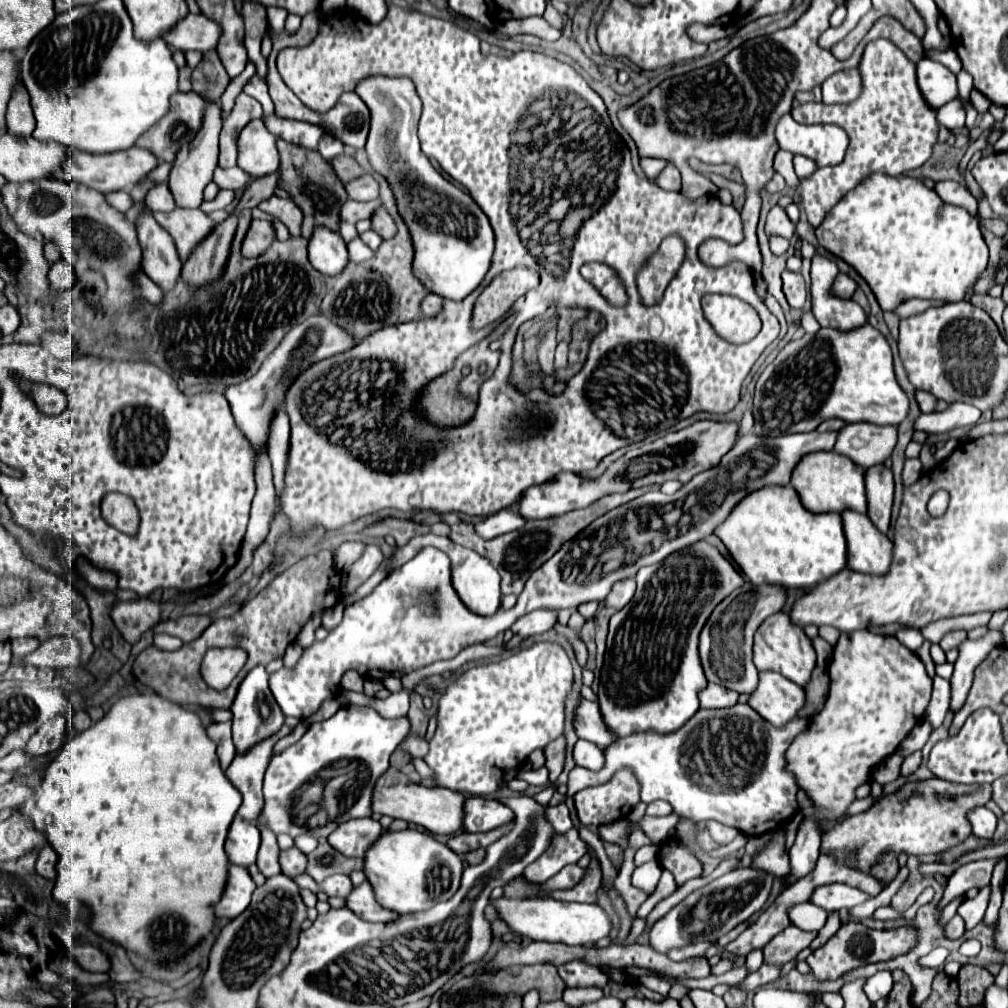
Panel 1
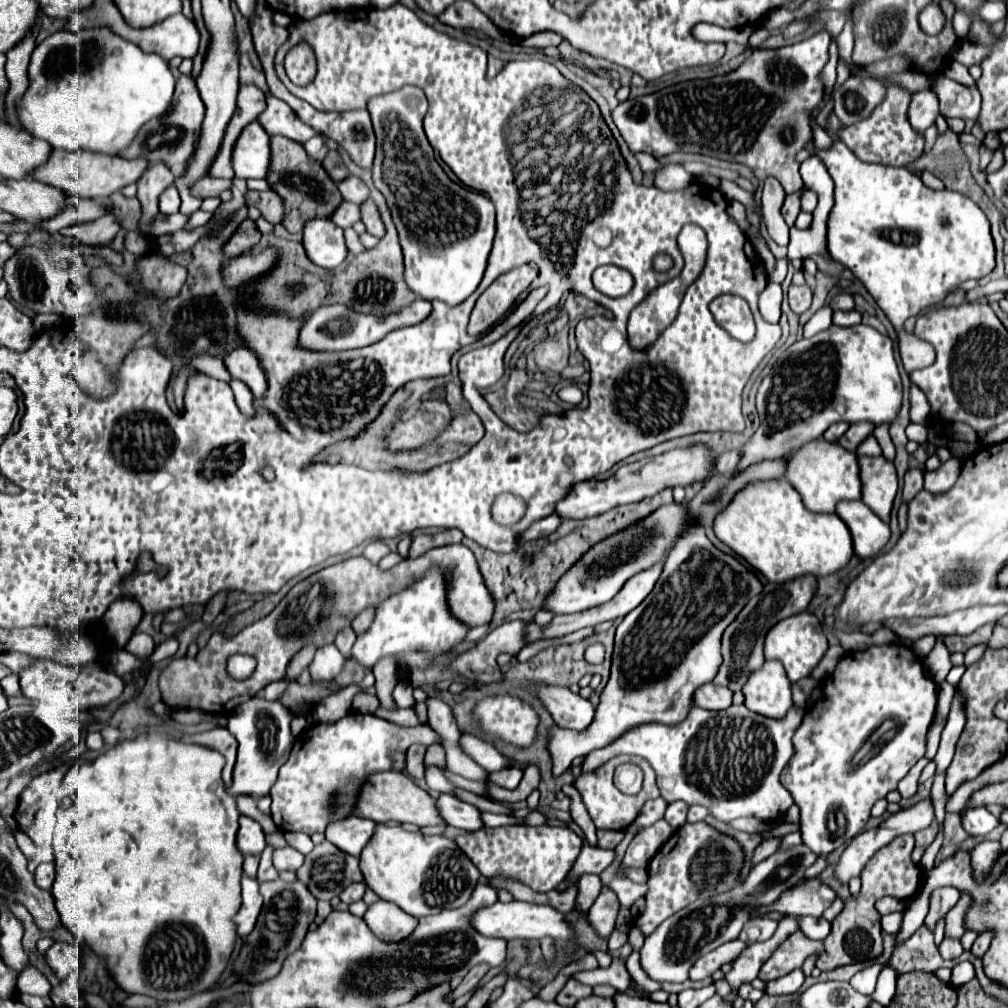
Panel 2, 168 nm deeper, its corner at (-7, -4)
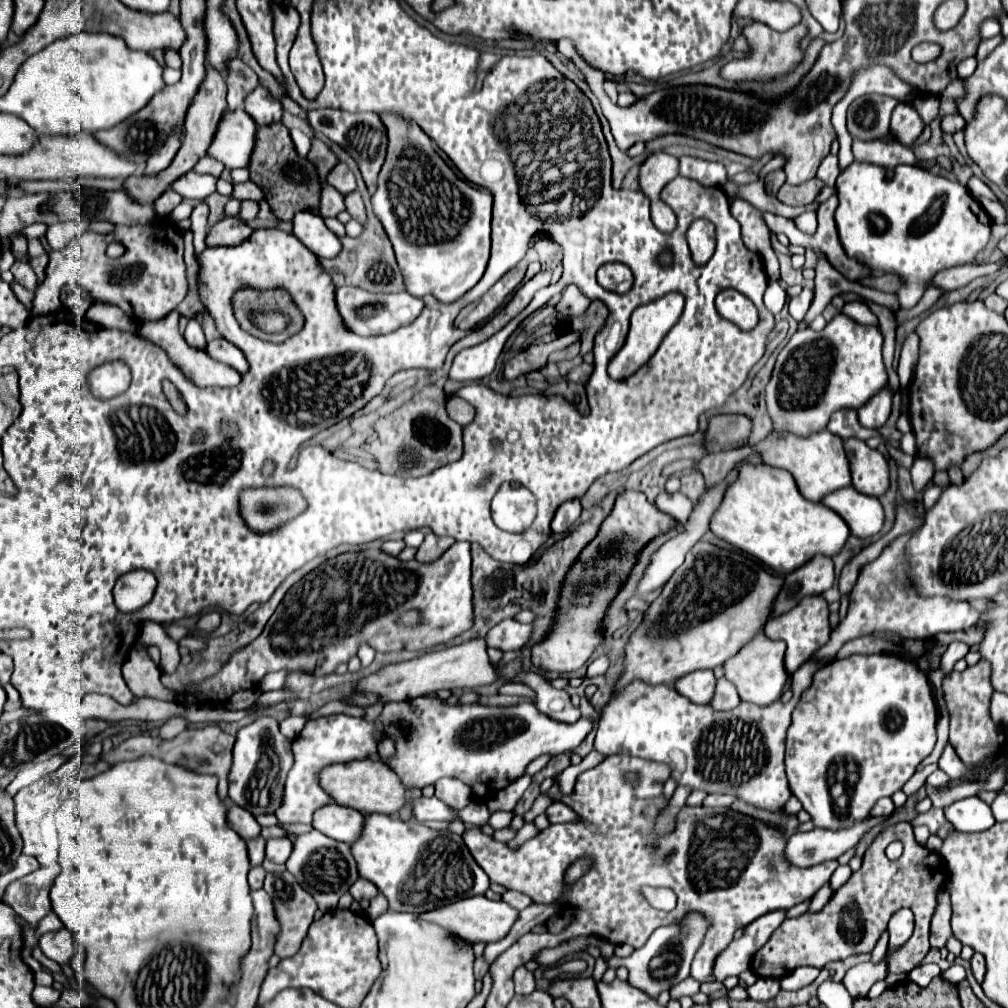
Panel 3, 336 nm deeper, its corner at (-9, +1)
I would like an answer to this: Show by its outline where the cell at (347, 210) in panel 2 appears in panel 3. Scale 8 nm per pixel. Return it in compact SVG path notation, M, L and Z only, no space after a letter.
M323 184L319 214L323 218L335 218L343 210L345 210L345 196L339 194L335 188L331 188L329 184Z

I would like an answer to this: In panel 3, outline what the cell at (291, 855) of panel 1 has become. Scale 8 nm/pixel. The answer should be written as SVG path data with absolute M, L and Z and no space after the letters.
M271 838L271 840L267 840L265 854L271 862L285 864L287 858L291 856L291 848L293 848L293 844L289 838Z

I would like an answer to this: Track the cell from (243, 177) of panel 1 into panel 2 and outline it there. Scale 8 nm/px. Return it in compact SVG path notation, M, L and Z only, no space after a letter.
M205 175L191 187L191 193L193 193L193 197L207 199L207 197L219 197L219 193L229 189L229 187L231 187L231 181L227 181L227 179L213 179L213 177Z

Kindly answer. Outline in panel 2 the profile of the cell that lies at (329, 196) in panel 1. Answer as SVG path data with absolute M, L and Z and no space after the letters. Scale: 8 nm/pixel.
M273 137L271 139L271 163L269 163L269 173L267 173L267 181L271 185L271 189L283 199L283 207L285 207L285 215L281 225L289 231L289 233L301 233L303 231L303 223L309 219L327 219L333 215L333 211L337 209L337 205L343 201L341 193L337 193L337 185L329 179L329 175L325 173L323 165L313 161L301 143L289 141L287 137Z

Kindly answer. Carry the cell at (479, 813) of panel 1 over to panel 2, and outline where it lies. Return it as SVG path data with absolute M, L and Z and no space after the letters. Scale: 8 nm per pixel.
M439 795L435 801L435 807L445 821L445 825L463 829L463 831L477 831L483 827L481 811L453 795Z

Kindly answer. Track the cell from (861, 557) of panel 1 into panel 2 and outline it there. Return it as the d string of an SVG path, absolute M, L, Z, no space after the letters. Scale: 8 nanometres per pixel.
M841 501L835 513L847 523L853 537L853 549L859 557L875 555L891 537L889 525L861 501Z

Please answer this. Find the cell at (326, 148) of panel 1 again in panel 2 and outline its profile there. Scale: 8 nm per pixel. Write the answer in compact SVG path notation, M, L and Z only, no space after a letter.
M319 135L311 137L309 141L305 141L305 143L303 143L303 147L305 147L307 155L309 155L309 157L313 157L315 161L321 161L321 159L325 157L325 153L327 153L327 147L323 145L323 139L321 139Z

